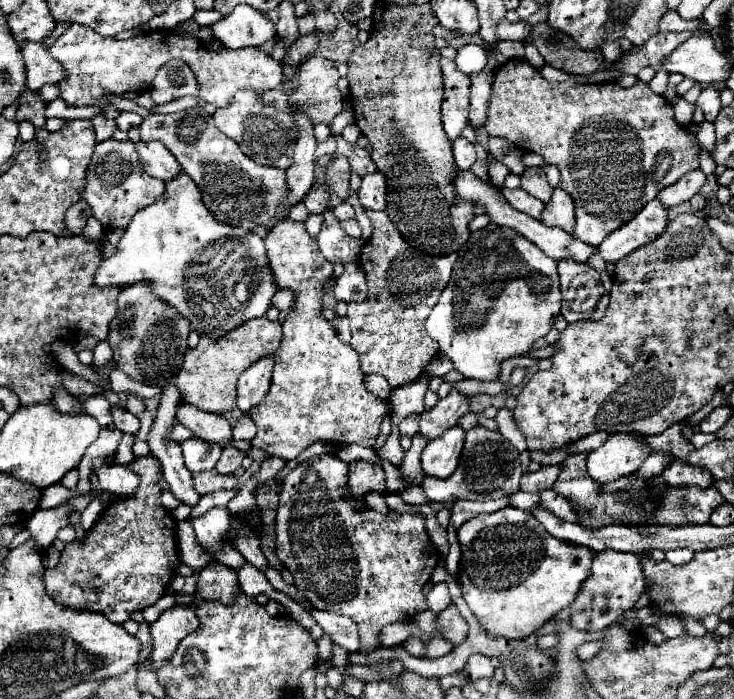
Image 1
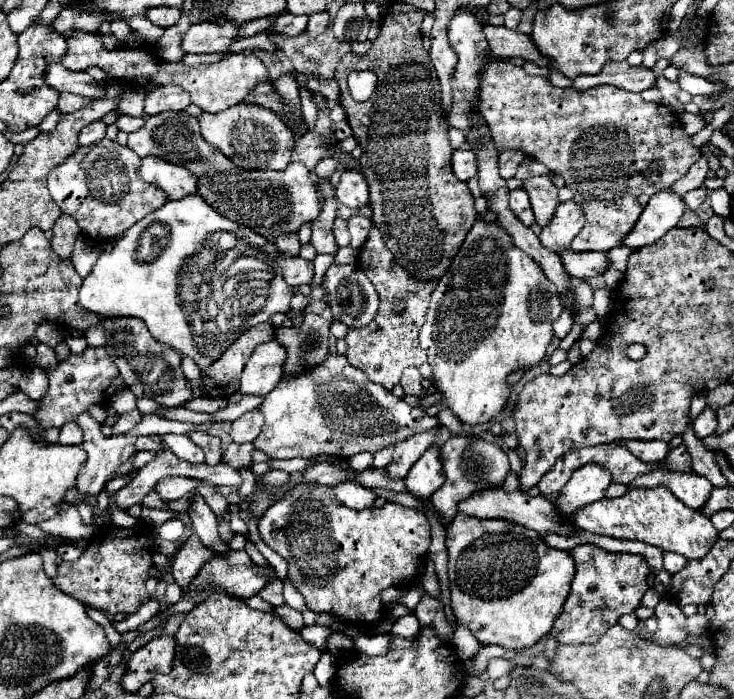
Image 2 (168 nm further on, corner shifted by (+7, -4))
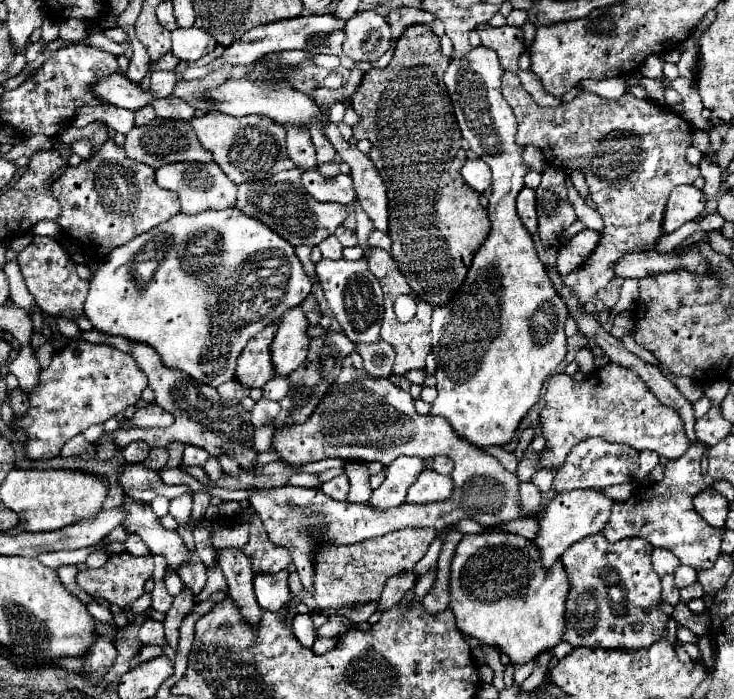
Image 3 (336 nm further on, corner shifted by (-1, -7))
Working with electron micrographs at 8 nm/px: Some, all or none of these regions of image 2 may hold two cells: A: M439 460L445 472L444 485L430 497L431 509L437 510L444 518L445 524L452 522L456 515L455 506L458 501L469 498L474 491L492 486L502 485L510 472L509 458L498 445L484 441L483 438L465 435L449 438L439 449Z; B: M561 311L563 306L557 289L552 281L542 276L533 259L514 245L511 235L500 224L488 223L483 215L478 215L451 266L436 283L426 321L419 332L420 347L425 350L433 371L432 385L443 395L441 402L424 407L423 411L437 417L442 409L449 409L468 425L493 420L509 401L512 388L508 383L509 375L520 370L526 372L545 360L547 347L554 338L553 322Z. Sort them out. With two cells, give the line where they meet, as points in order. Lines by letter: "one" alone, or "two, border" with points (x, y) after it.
A: one
B: one

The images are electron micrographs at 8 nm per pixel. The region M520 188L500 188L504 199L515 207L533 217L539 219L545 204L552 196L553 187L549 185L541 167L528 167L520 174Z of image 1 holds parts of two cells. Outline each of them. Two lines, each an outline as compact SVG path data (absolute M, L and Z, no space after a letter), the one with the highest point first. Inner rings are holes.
M528 167L520 174L520 188L524 189L543 203L548 203L553 187L549 185L541 167Z
M507 187L500 188L500 193L503 194L504 199L515 207L533 217L534 219L539 219L542 210L544 210L545 203L537 199L533 195L530 195L527 191L522 188L509 189Z

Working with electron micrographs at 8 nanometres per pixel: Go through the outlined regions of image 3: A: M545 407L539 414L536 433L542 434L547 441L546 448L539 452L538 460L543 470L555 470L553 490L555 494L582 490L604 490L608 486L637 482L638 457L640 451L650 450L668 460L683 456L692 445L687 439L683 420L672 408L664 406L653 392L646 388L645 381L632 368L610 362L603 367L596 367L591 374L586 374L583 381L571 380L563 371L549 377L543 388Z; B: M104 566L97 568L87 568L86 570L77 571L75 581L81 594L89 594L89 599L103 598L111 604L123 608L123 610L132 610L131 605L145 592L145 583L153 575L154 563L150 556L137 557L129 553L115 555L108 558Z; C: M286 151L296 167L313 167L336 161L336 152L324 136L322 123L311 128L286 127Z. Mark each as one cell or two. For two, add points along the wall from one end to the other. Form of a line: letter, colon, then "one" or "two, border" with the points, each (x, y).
A: two, border (639, 451), (626, 443), (589, 437), (577, 443), (555, 470)
B: one
C: two, border (308, 129), (307, 131), (315, 150), (317, 164)

